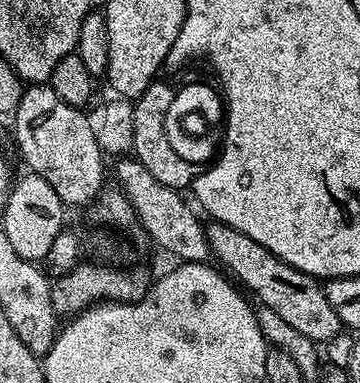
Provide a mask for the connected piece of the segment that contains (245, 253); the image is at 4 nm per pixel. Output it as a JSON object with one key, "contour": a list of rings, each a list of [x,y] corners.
{"contour":[[[212,221],[207,224],[206,230],[211,258],[237,284],[240,284],[245,292],[251,295],[252,291],[253,296],[251,295],[251,298],[259,306],[268,306],[274,310],[291,328],[304,333],[306,337],[312,339],[317,345],[327,345],[334,336],[341,334],[342,324],[338,313],[334,309],[334,305],[330,305],[330,301],[326,301],[323,286],[317,280],[313,279],[312,276],[302,273],[290,265],[286,265],[286,261],[282,261],[277,255],[270,253],[262,245],[258,245],[258,241],[254,241],[254,237],[246,237],[246,233],[238,233],[238,229],[234,229],[230,225]]]}

